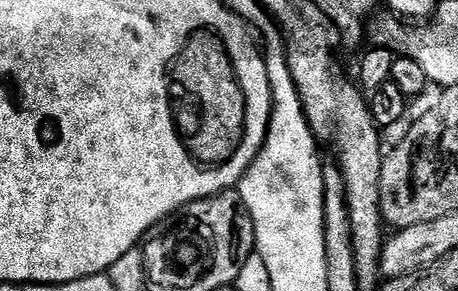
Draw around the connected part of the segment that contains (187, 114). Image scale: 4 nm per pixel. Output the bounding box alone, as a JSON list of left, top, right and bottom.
[164,24,248,176]

